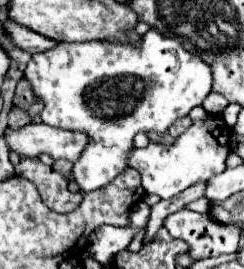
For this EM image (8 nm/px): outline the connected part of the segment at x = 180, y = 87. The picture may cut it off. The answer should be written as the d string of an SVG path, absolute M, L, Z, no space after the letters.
M148 30L138 44L90 40L60 42L56 48L32 54L24 70L34 96L44 102L42 122L88 136L88 144L74 166L74 180L82 192L110 184L128 168L138 132L164 134L188 112L202 104L212 88L212 70L176 40Z

